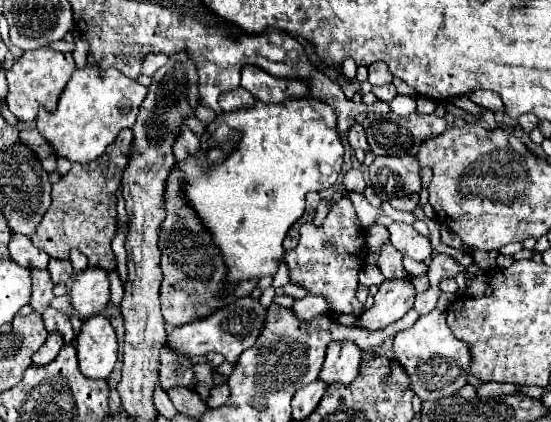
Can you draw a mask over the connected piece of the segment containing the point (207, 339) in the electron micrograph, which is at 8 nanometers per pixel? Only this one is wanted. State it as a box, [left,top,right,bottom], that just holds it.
[168,296,266,364]

